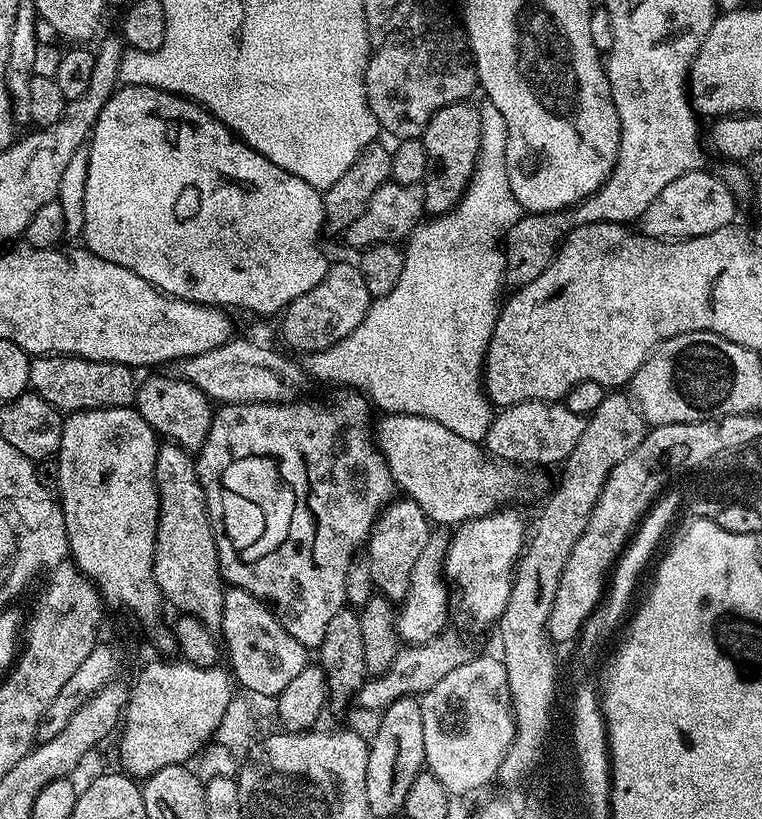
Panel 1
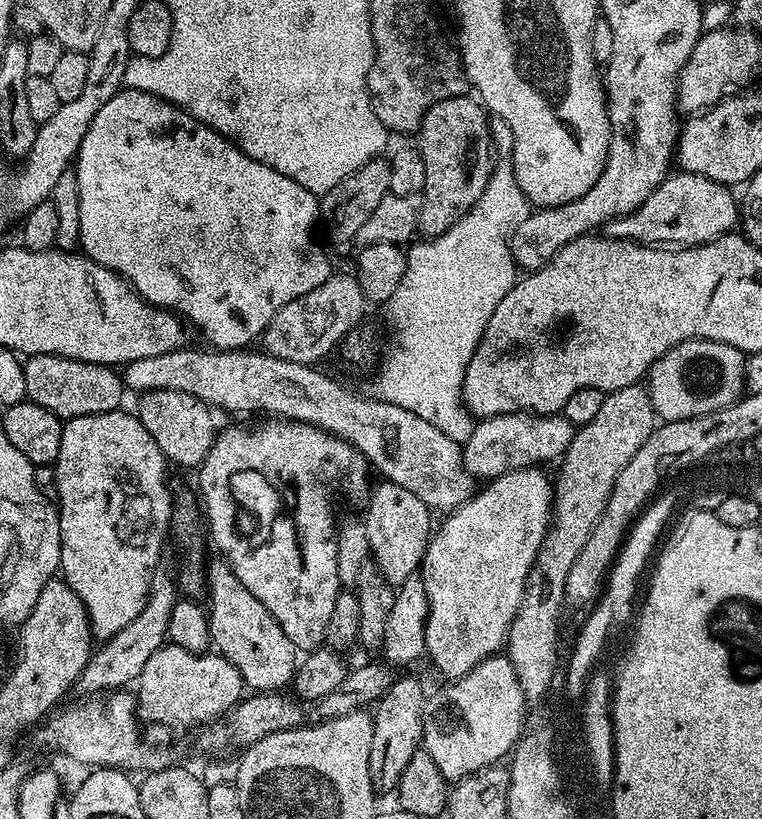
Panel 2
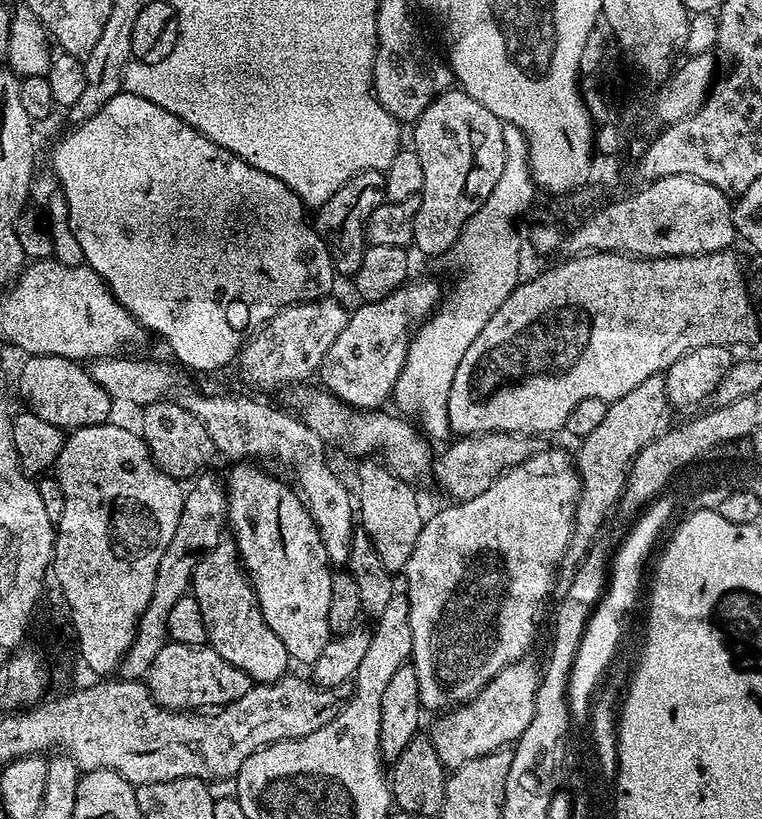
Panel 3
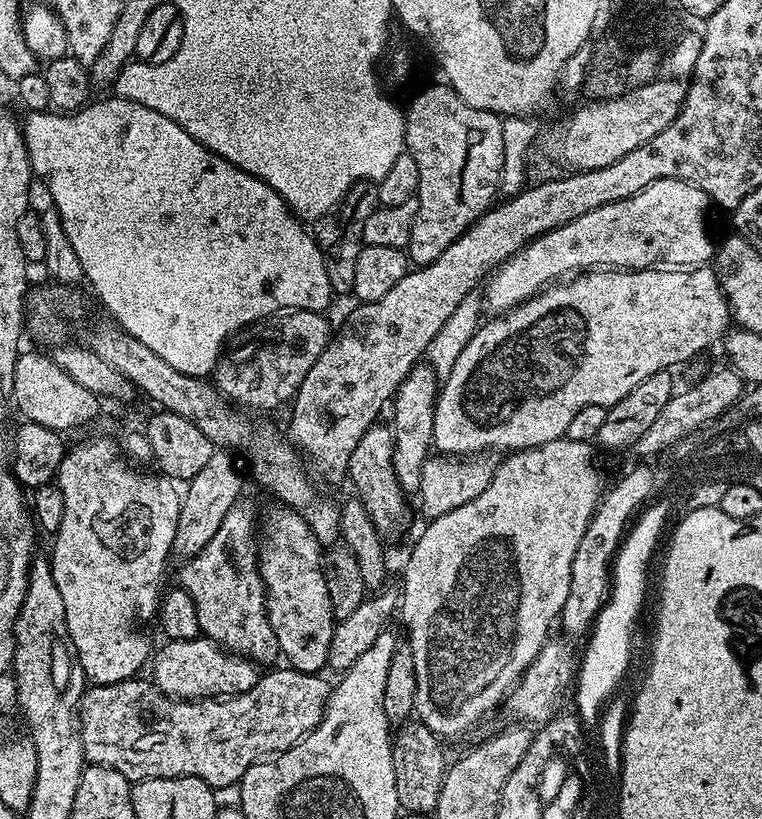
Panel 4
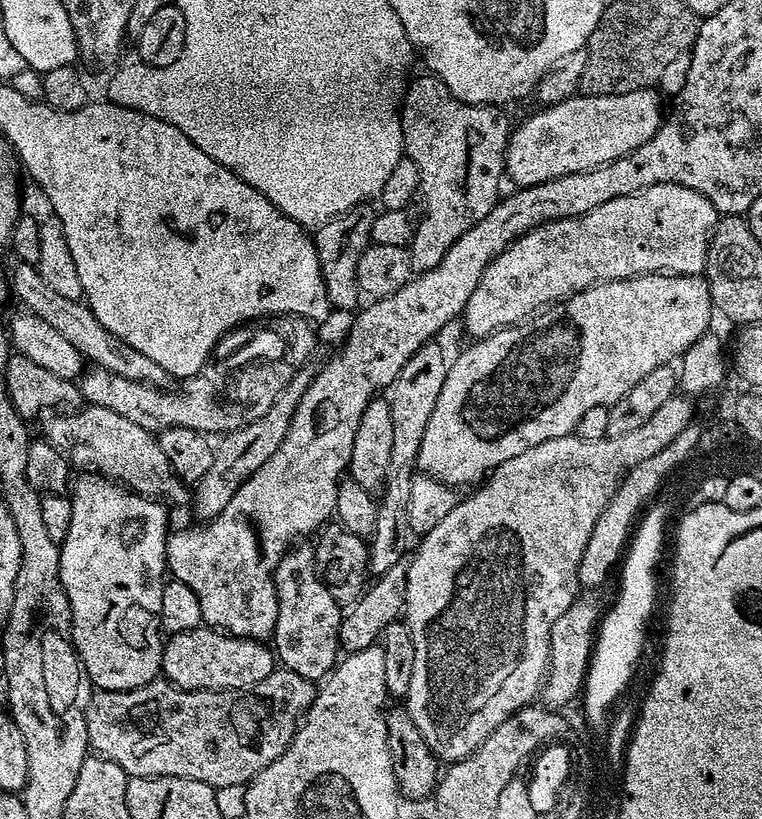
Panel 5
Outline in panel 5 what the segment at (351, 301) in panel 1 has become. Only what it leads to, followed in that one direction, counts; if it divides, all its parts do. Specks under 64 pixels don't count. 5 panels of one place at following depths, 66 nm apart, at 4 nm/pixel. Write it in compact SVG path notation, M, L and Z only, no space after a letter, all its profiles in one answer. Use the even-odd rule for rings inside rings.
M281 314L271 321L272 324L265 332L252 336L237 352L232 352L224 360L224 401L219 404L212 388L208 384L200 385L195 379L188 378L183 381L184 389L180 393L172 392L168 388L156 388L152 384L143 384L140 380L122 378L105 368L89 367L78 381L80 395L88 404L97 404L106 410L114 410L114 414L122 414L122 418L130 418L137 426L142 426L147 432L159 434L168 428L193 428L196 432L205 434L227 434L244 428L250 422L262 418L274 406L274 398L294 378L299 368L309 363L312 351L316 348L316 332L311 323L301 316Z

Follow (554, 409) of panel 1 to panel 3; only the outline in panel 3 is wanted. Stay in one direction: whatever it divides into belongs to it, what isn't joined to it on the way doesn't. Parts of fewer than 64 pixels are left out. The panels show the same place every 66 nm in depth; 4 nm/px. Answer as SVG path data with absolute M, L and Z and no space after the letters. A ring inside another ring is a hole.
M479 432L476 436L461 436L453 439L448 446L449 448L441 456L439 453L435 459L434 472L437 477L440 475L440 484L452 495L451 499L459 502L478 498L482 490L490 490L490 486L503 472L509 472L514 466L526 462L526 458L530 458L538 451L538 440L535 436L523 436L517 432Z

